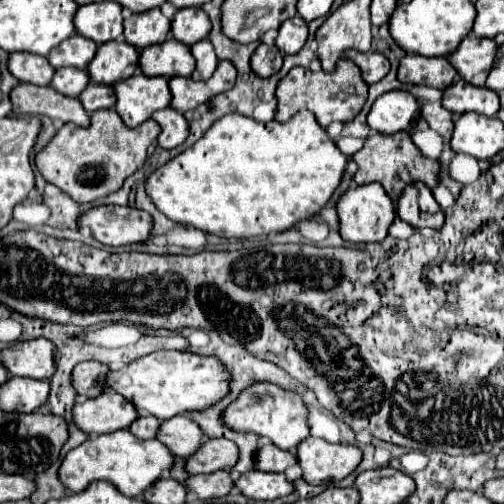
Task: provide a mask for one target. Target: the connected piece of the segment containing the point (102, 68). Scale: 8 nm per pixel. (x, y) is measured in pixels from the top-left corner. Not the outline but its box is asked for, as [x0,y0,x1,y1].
[88,40,140,86]

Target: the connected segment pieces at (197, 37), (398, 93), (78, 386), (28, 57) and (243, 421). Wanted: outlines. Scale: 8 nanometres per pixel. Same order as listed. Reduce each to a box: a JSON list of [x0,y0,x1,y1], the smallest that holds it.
[[172,8,210,46],[368,90,418,134],[72,362,104,398],[8,52,56,86],[222,382,308,450]]

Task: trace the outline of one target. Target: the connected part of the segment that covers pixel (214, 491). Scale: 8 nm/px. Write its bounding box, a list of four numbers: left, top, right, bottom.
[184,470,234,498]

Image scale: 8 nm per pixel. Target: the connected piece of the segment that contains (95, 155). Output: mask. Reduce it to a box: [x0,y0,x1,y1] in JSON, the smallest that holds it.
[34,108,160,202]

